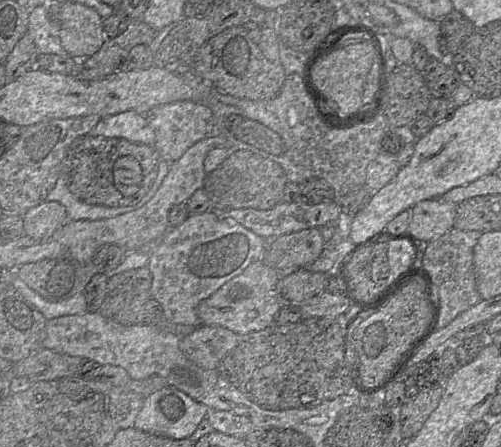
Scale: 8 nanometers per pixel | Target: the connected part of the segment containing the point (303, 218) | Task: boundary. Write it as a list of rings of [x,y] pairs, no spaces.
[[[323,201],[317,204],[304,202],[280,202],[268,210],[241,208],[230,211],[216,211],[220,218],[233,219],[257,235],[267,238],[295,233],[309,228],[318,228],[329,221],[337,221],[341,215],[341,208],[335,201]]]

